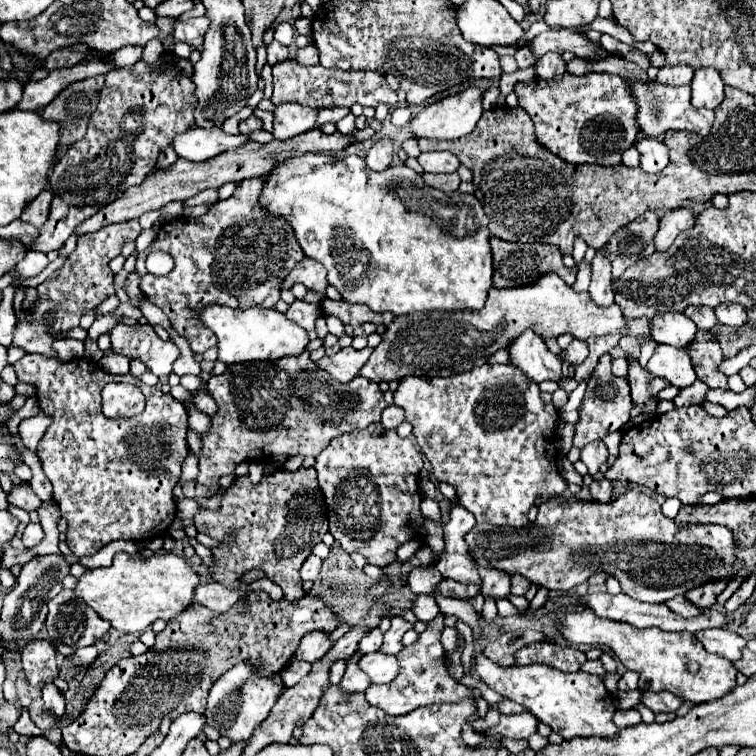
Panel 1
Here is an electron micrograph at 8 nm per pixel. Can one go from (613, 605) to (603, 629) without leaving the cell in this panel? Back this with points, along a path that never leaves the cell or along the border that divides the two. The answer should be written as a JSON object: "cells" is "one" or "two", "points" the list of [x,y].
{"cells":"two","points":[[580,606],[591,607],[592,611],[597,616],[631,624],[631,626],[635,626],[635,628],[643,629],[657,627],[664,631],[688,632]]}

